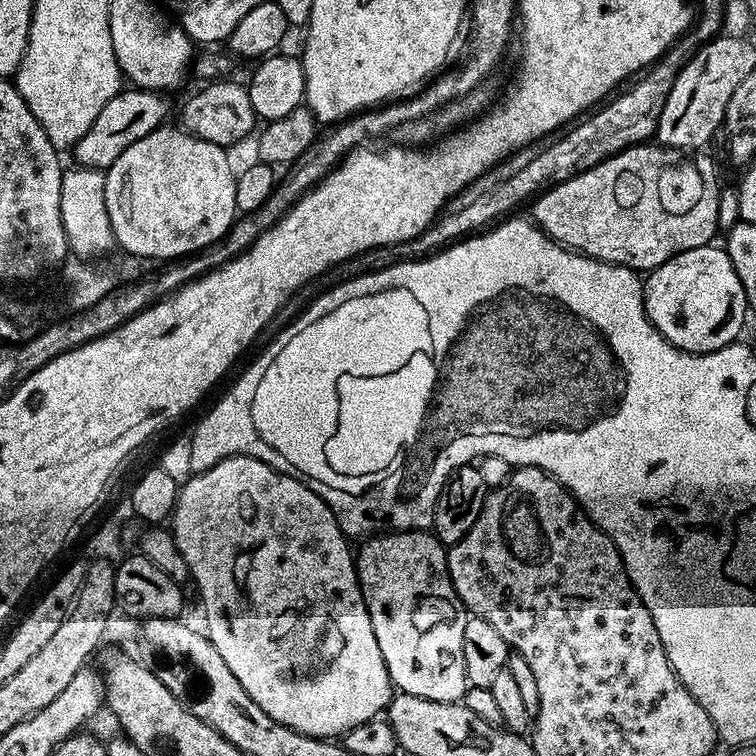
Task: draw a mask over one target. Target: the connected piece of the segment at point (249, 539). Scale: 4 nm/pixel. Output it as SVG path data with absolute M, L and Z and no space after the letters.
M231 456L218 461L210 470L189 477L185 484L183 481L176 497L176 509L170 517L170 531L189 568L190 577L194 582L196 580L196 588L200 591L204 616L208 619L206 635L212 640L218 654L222 654L223 661L230 666L231 673L241 682L246 694L274 721L303 736L340 738L354 726L377 719L392 701L394 685L388 676L382 650L378 650L378 638L374 638L374 626L370 622L368 607L356 577L353 549L348 549L346 533L340 529L340 523L328 508L328 503L302 482L274 470L253 456Z

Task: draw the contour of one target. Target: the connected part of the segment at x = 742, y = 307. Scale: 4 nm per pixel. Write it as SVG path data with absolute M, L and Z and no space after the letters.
M712 244L674 254L662 266L652 269L643 281L644 309L650 322L674 346L687 352L713 352L733 343L744 328L744 315L750 312L746 290L732 267L727 251Z

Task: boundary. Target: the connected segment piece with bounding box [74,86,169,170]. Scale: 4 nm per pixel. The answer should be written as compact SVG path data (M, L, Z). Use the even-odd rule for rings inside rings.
M125 87L117 96L110 98L106 106L102 106L102 114L98 114L90 130L82 134L74 149L75 163L81 168L106 170L114 162L118 162L118 157L125 150L130 150L134 142L146 138L146 134L167 121L164 119L168 116L168 98L167 95L153 92L151 88Z

